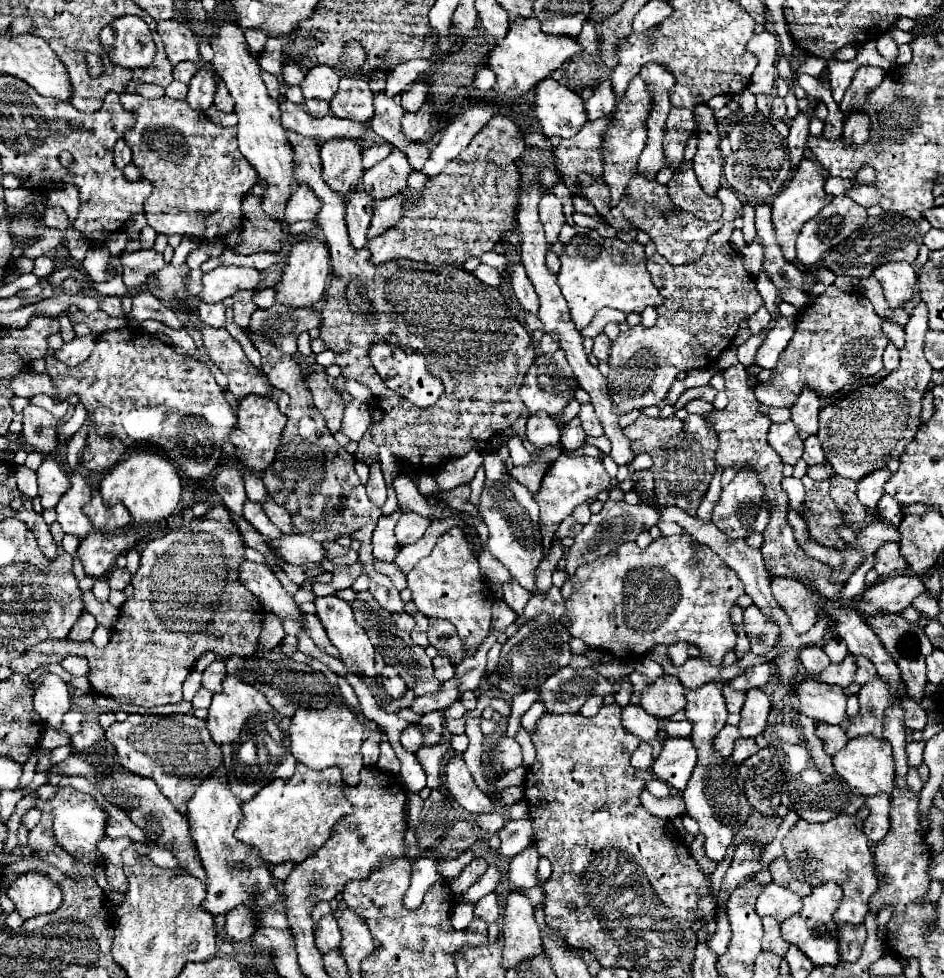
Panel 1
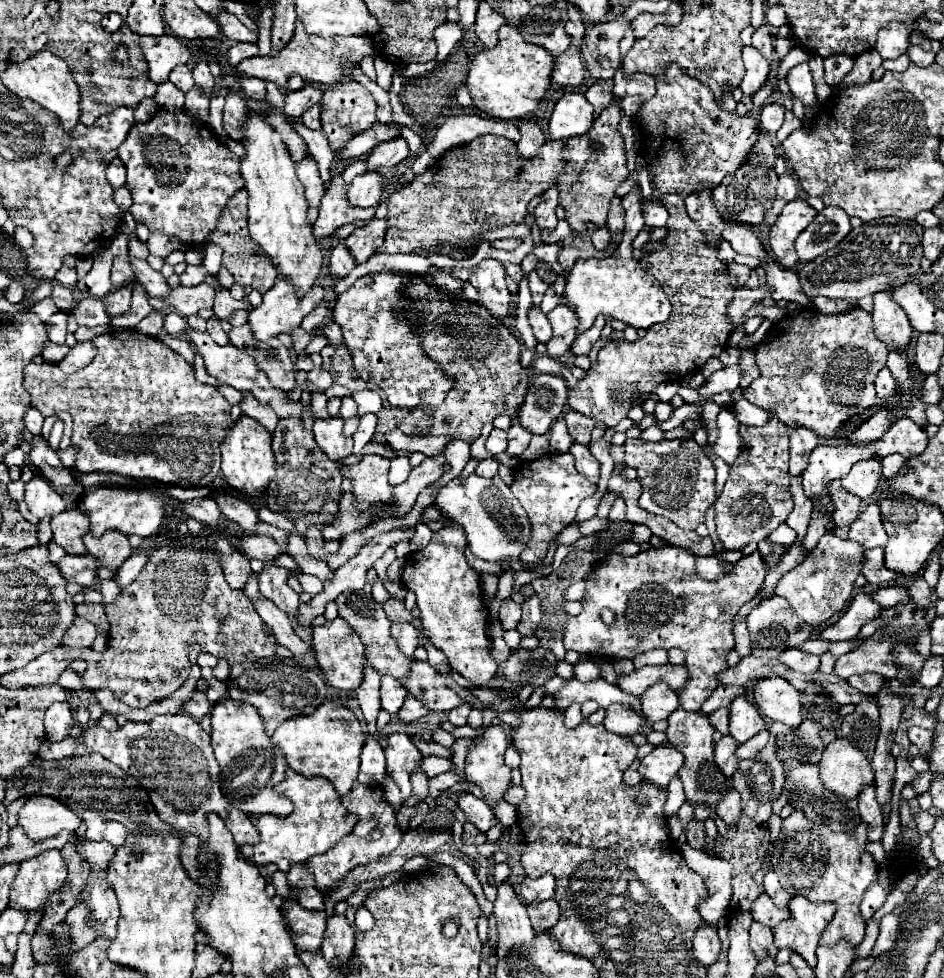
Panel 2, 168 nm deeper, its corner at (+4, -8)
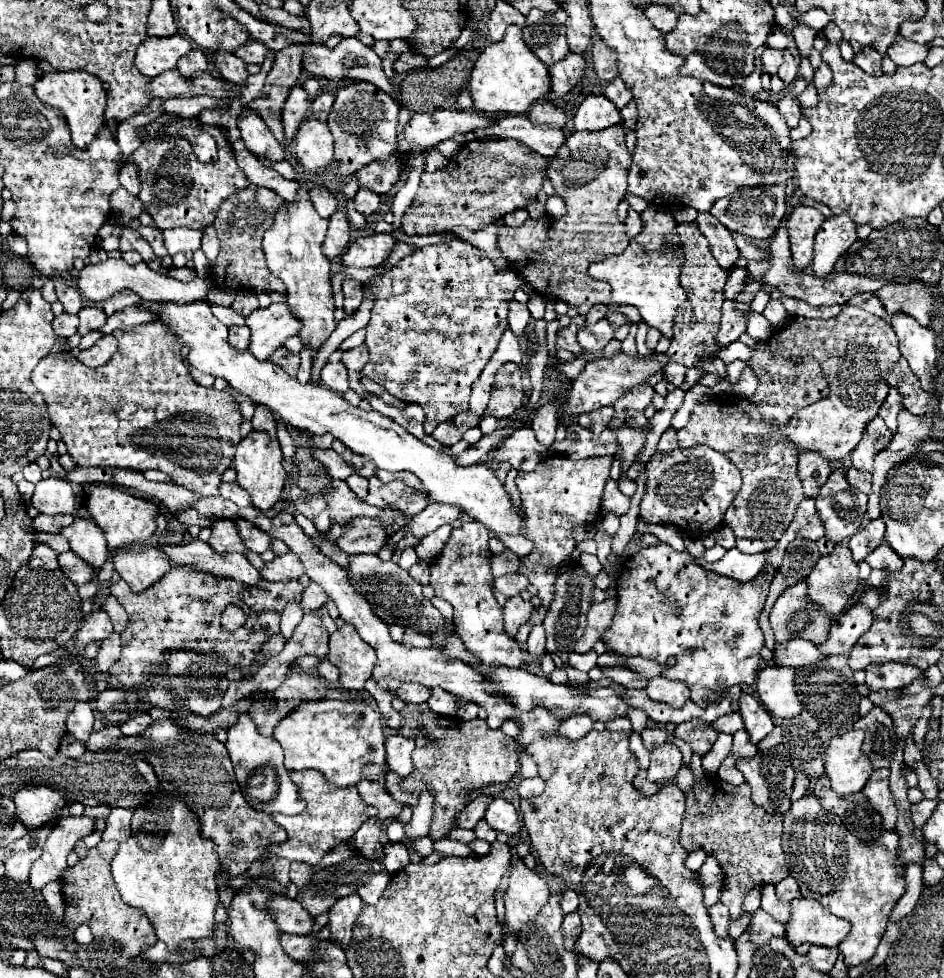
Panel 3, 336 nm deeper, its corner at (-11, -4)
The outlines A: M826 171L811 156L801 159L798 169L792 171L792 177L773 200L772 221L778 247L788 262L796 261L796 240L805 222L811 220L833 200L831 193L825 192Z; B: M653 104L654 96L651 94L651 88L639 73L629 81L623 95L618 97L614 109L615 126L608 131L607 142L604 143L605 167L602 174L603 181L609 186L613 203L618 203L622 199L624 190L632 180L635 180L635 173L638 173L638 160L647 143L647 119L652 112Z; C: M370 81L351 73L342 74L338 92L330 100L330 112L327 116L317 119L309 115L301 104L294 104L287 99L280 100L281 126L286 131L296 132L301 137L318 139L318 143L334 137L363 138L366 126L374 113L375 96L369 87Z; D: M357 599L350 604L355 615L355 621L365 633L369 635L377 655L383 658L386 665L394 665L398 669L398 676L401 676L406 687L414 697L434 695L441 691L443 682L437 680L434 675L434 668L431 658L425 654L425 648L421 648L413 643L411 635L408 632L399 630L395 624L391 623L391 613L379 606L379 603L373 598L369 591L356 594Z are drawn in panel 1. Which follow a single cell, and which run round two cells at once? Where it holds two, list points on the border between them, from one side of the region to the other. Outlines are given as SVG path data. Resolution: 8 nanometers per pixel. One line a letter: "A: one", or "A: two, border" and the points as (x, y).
A: one
B: one
C: two, border (330, 111), (338, 117), (366, 124)
D: one

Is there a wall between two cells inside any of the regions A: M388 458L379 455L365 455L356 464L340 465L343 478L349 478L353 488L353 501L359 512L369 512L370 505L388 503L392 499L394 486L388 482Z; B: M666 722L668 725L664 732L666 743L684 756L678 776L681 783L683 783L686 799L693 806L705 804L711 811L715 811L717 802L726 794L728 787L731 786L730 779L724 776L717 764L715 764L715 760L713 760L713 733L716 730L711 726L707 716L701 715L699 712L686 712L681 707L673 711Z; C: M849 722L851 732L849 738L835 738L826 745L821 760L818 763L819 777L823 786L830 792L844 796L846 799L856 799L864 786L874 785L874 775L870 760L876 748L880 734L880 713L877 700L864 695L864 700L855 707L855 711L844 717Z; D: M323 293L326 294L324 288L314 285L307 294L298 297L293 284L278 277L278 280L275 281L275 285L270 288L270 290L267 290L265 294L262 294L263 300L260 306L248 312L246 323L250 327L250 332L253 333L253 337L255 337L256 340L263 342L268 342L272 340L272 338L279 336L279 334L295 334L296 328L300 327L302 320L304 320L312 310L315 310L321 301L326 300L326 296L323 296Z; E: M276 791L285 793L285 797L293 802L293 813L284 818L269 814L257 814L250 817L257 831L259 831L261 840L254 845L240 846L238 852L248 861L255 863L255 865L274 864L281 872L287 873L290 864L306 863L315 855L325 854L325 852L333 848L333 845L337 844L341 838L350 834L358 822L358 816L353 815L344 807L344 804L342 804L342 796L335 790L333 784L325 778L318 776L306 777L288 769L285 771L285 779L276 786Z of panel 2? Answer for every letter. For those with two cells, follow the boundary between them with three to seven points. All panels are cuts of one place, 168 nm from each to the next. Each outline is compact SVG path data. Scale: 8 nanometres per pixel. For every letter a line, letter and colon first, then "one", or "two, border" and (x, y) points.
A: one
B: one
C: two, border (848, 739), (852, 745), (866, 755), (869, 761)
D: one
E: one

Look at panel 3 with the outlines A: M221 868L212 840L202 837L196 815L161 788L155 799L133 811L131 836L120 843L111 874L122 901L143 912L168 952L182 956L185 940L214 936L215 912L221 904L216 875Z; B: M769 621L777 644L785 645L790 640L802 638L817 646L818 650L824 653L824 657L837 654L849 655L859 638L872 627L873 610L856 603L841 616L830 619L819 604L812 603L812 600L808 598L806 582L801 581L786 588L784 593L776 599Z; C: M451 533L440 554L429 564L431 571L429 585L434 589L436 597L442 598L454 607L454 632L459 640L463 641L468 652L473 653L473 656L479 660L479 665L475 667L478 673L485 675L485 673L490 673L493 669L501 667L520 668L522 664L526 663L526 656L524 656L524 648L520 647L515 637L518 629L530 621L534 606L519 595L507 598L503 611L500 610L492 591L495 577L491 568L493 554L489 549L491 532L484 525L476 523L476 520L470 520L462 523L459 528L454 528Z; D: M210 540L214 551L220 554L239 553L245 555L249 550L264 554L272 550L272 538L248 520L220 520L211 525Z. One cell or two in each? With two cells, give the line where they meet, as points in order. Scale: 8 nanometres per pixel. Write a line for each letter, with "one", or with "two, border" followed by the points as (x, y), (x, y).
A: one
B: two, border (832, 619), (827, 638), (818, 647)
C: two, border (503, 611), (503, 628), (514, 638)
D: two, border (235, 521), (240, 539), (248, 550)

